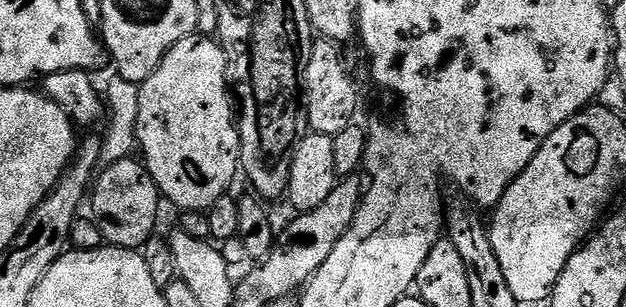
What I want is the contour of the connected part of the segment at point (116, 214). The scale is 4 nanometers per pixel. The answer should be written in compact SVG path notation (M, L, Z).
M129 157L104 167L90 191L90 218L101 231L103 242L114 247L140 249L146 240L157 234L156 222L160 219L162 196L148 168L143 162L136 160L135 163L134 160Z

